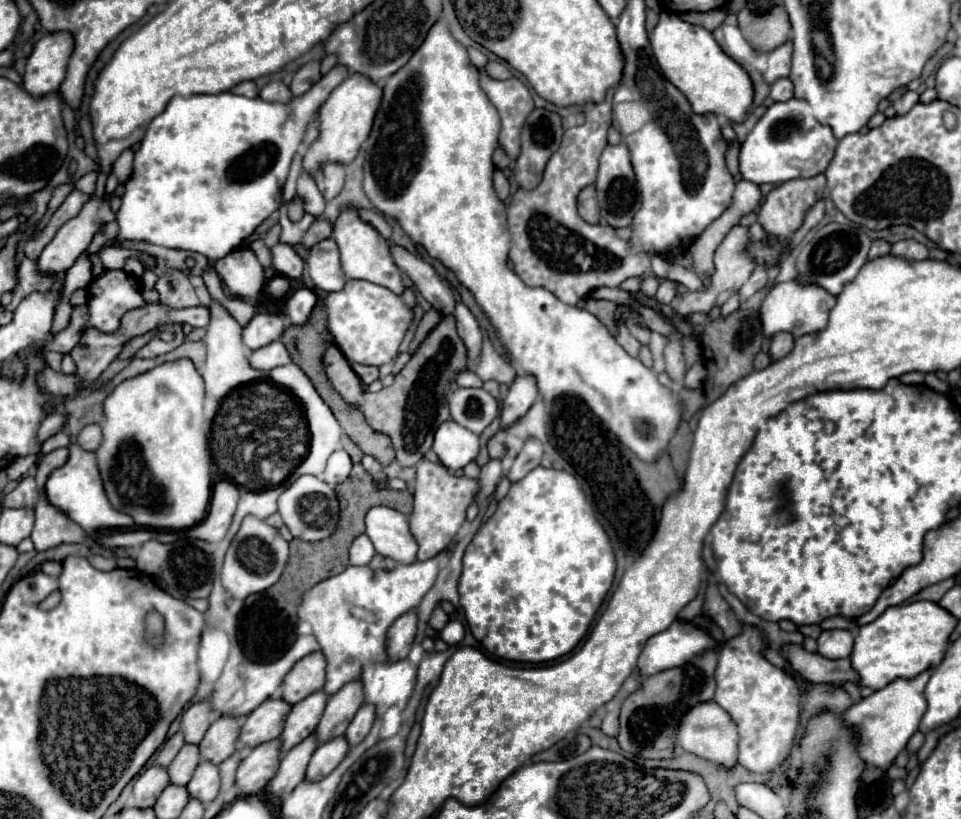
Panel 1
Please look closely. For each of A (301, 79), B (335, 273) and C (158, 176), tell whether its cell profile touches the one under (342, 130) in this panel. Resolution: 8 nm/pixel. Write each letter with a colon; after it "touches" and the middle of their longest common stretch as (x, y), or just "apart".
A: apart
B: apart
C: touches (329, 94)

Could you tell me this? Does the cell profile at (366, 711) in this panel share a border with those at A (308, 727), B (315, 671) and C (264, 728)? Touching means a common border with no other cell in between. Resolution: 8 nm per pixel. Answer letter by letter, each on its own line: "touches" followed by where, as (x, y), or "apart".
A: apart
B: apart
C: apart

